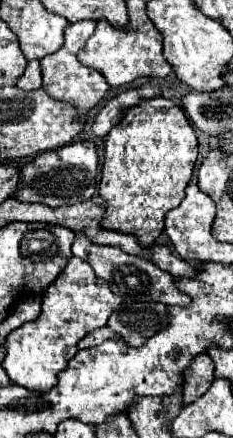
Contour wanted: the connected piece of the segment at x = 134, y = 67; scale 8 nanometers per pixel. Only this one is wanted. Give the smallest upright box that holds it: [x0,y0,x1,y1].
[78,19,172,87]

